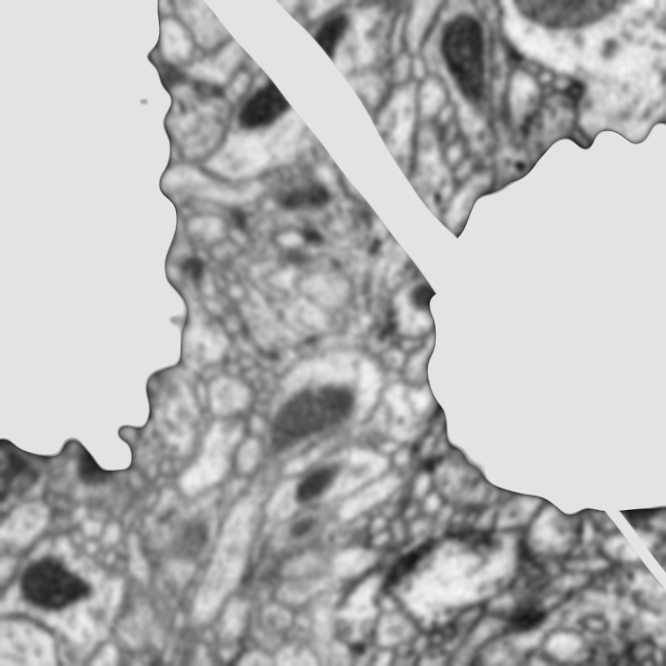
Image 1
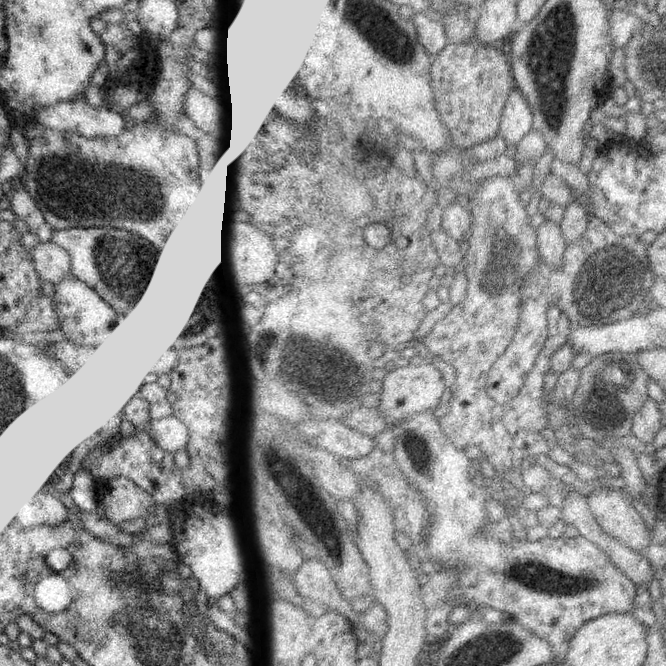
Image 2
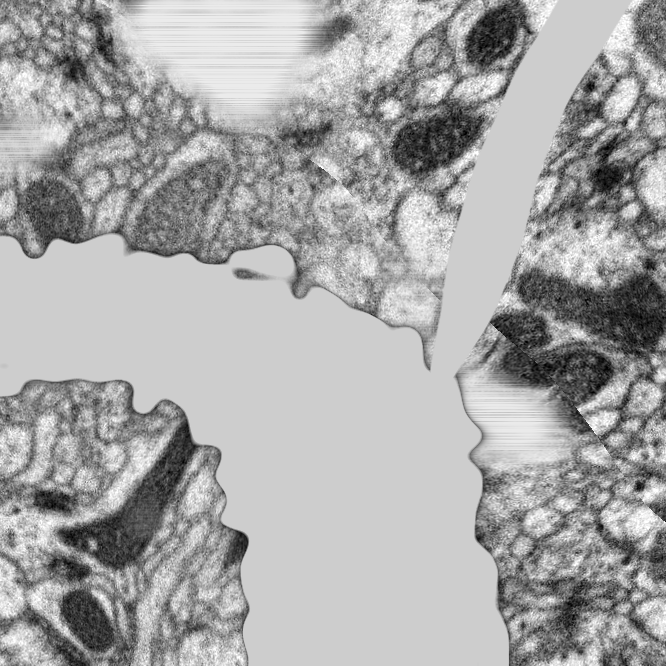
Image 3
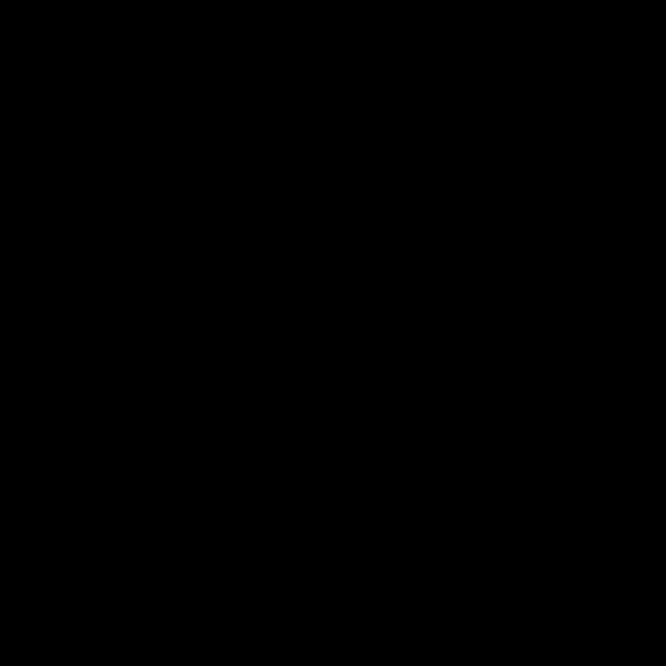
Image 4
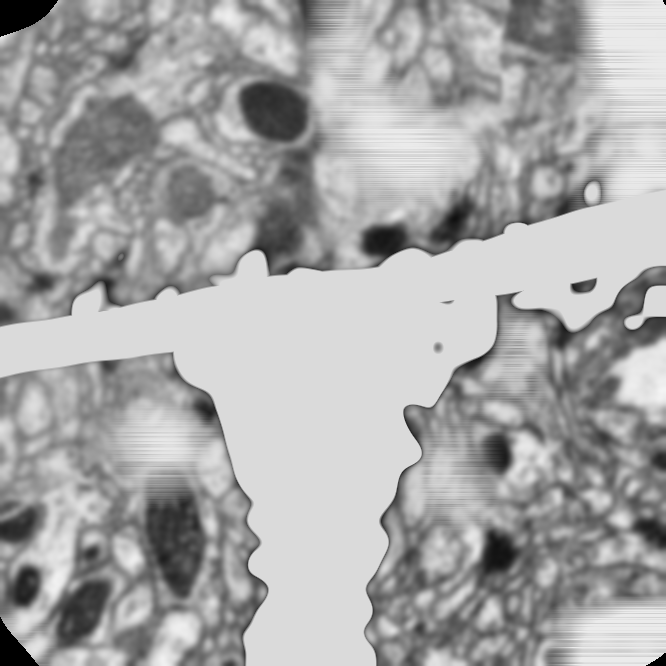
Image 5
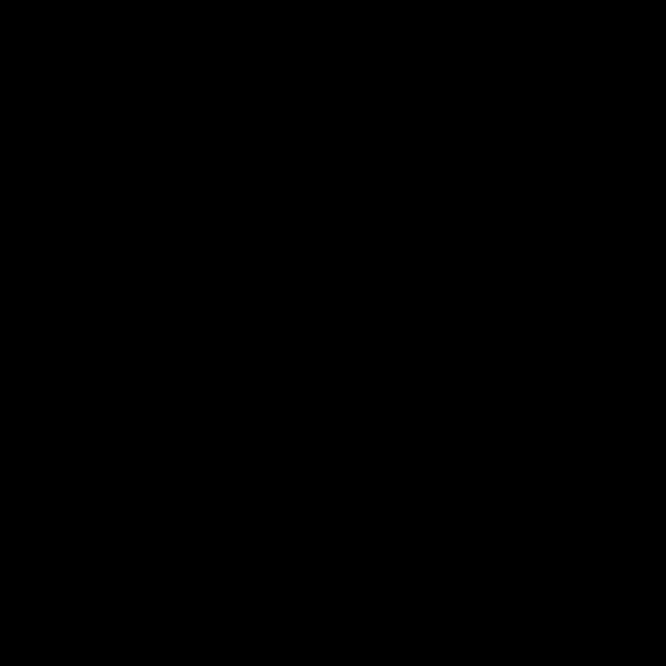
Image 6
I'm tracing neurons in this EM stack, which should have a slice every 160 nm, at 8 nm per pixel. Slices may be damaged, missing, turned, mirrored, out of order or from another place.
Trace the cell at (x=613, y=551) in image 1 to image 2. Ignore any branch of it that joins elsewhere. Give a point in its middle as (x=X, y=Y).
(x=34, y=509)

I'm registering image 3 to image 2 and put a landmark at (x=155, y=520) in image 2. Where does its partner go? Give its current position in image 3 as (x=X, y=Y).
(x=533, y=605)

